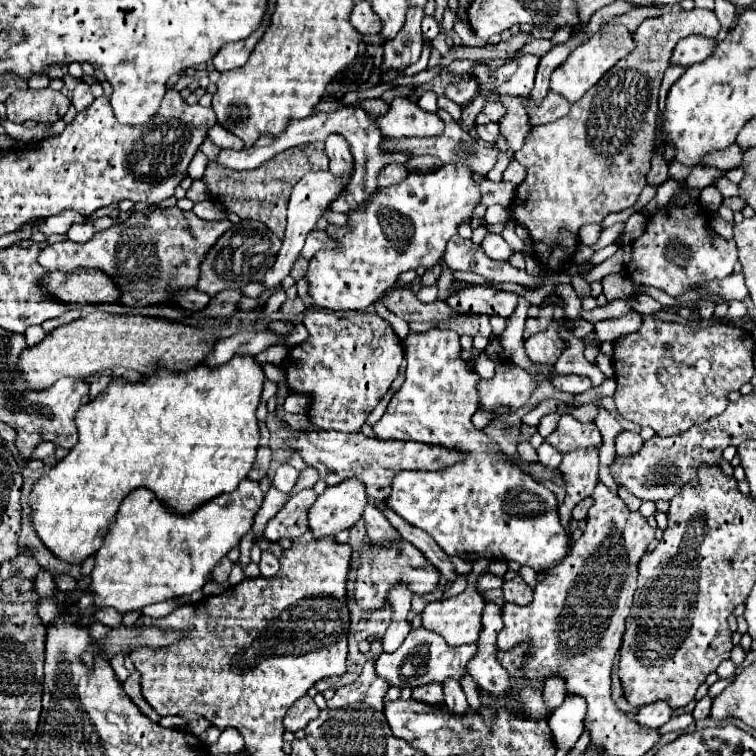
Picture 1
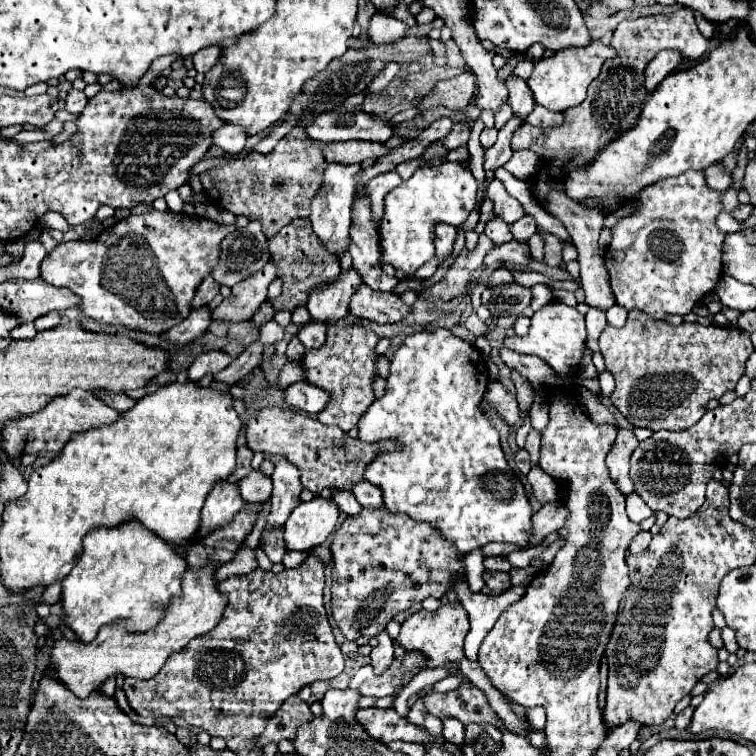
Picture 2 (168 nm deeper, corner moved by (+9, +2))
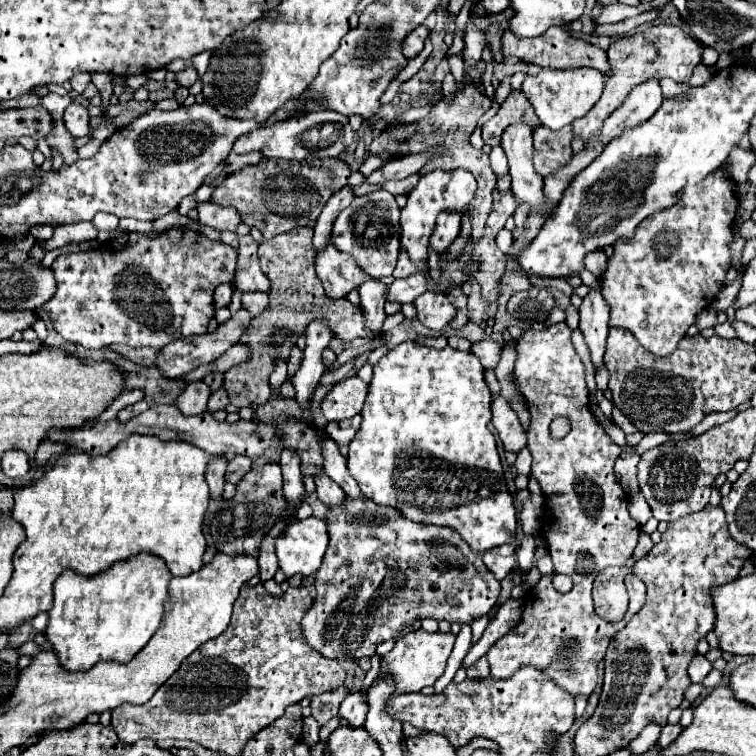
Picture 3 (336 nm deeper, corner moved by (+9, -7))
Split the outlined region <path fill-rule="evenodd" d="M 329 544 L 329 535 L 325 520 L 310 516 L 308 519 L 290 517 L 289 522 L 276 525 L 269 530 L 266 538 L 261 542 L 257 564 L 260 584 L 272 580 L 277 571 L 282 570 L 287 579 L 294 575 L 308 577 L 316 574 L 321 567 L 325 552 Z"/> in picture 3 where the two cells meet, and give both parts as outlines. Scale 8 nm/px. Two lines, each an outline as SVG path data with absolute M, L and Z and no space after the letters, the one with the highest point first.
M310 516L308 519L290 517L276 537L275 552L287 579L294 575L308 577L321 567L329 544L325 520Z
M285 523L276 525L269 530L266 538L261 542L261 549L257 558L260 584L265 584L265 581L272 580L277 571L279 571L279 563L275 552L275 540L284 529L284 526Z

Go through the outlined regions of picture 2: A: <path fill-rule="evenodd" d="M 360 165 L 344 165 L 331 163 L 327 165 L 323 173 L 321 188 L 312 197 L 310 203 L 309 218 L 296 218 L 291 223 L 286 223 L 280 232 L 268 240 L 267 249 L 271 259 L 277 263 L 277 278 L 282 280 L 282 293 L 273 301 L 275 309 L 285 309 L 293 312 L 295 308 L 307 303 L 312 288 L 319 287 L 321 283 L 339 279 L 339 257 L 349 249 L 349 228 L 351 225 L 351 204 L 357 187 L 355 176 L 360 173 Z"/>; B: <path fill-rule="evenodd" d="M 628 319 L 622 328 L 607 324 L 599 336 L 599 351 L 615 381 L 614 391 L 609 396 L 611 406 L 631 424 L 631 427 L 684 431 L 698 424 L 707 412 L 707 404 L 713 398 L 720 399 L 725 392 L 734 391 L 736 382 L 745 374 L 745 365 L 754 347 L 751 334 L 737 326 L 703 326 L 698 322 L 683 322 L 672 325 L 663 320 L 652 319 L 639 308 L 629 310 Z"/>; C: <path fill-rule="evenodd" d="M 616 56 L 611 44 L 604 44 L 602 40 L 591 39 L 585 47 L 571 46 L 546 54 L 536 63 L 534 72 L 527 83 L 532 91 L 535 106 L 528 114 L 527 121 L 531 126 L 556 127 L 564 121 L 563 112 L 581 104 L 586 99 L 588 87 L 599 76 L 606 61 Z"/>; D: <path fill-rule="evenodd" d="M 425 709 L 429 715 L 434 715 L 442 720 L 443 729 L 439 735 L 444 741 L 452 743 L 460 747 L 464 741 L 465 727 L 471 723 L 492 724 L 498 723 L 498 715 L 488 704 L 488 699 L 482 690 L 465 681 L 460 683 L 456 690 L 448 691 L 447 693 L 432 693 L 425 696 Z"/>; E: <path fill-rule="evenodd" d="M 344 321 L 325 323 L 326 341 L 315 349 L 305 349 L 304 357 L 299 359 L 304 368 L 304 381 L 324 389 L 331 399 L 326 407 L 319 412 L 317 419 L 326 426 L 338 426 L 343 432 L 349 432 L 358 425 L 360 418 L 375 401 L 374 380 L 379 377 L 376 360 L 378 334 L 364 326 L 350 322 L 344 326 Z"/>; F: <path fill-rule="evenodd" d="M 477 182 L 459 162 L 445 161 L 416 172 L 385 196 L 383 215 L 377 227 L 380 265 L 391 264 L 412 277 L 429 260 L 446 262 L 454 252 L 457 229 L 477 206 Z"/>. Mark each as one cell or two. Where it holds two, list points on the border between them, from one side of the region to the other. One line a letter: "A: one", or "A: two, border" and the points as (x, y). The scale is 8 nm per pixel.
A: two, border (309, 218), (320, 242), (338, 257)
B: one
C: two, border (535, 104), (538, 103), (549, 110), (562, 113)
D: two, border (442, 720), (450, 715), (456, 718), (464, 727)
E: one
F: two, border (456, 229), (448, 223), (440, 223), (435, 228), (435, 258)

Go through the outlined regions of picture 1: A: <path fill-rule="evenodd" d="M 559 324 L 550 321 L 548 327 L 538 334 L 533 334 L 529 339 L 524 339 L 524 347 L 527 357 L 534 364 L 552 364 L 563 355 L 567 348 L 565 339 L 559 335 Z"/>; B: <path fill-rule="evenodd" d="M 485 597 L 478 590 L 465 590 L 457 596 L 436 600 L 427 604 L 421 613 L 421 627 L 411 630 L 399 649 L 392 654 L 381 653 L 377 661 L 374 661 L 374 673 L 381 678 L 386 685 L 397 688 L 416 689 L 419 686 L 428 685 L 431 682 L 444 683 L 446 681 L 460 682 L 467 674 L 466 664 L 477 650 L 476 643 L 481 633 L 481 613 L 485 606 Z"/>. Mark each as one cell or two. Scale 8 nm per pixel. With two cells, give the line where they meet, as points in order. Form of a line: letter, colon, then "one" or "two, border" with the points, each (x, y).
A: one
B: two, border (421, 627), (438, 633), (451, 646), (475, 644)

